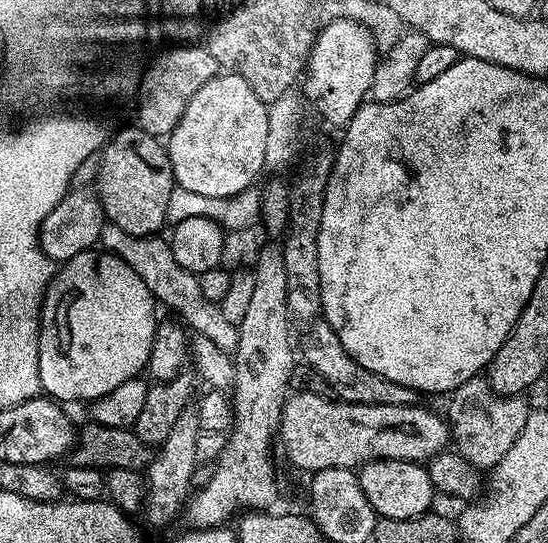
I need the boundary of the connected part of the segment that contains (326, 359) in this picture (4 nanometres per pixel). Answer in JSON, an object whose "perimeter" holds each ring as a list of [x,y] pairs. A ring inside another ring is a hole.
{"perimeter":[[[312,321],[309,329],[311,331],[303,338],[303,350],[301,346],[302,361],[312,365],[328,381],[338,401],[353,404],[416,405],[416,391],[405,388],[401,384],[393,384],[393,380],[384,380],[381,376],[377,376],[377,372],[369,372],[369,368],[361,368],[361,364],[357,364],[357,360],[353,360],[353,356],[345,352],[341,340],[337,340],[337,332],[333,332],[333,328],[329,328],[327,322]]]}

